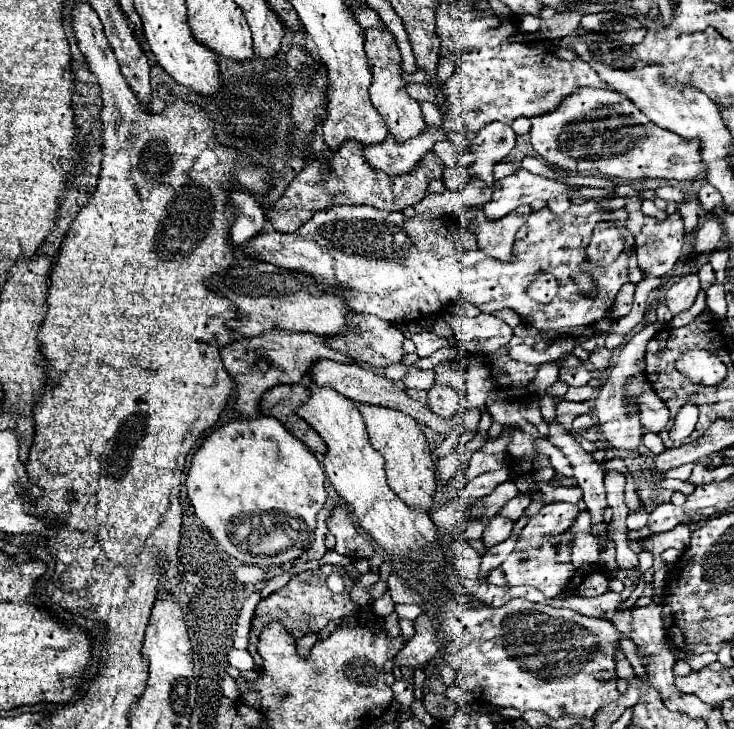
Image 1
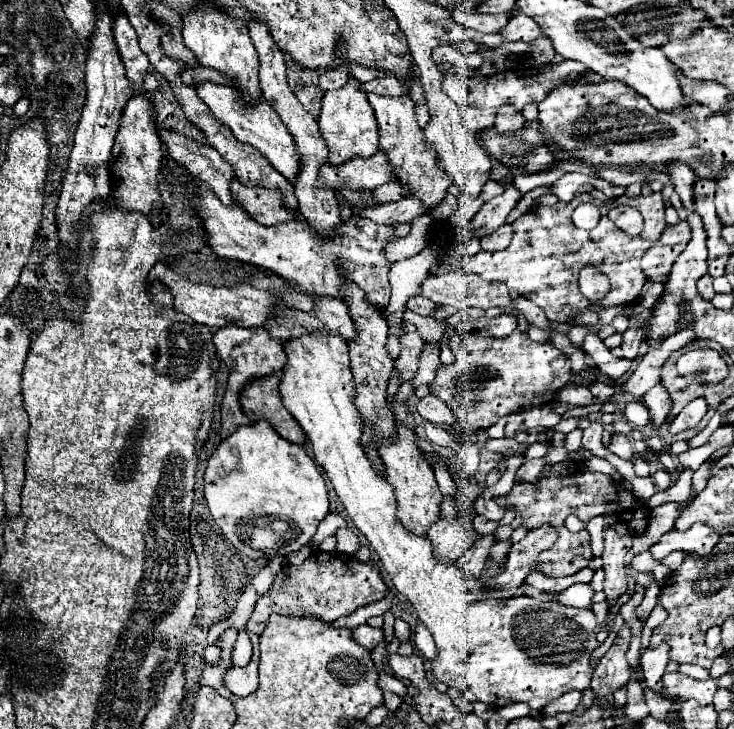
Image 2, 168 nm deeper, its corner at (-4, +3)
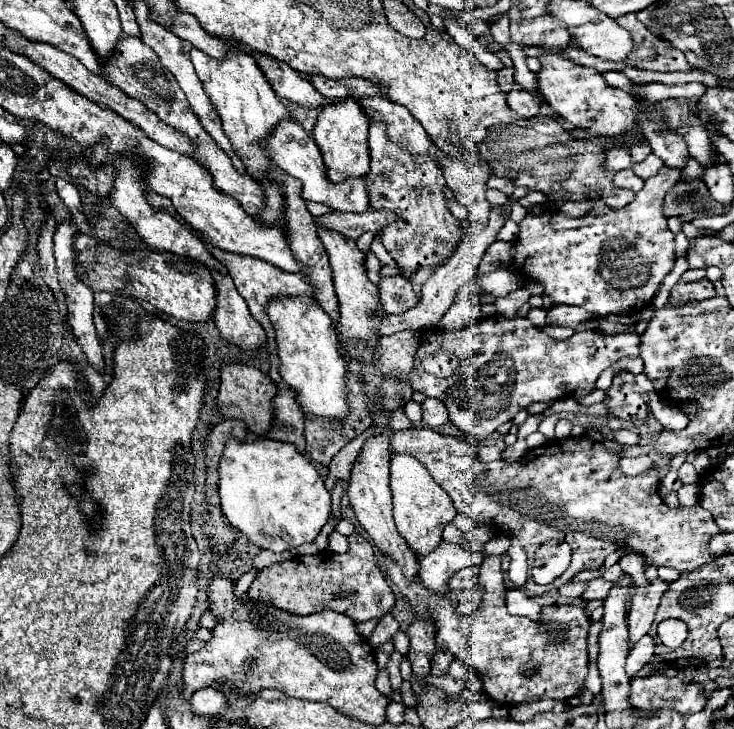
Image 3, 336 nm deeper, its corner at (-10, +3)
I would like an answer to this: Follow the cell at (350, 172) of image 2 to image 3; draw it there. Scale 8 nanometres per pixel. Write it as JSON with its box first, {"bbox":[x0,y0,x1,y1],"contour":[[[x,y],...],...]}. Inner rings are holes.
{"bbox":[265,120,369,214],"contour":[[[287,120],[287,122],[279,124],[277,130],[265,140],[265,148],[269,150],[273,162],[281,170],[285,170],[289,176],[303,182],[303,198],[305,200],[321,202],[321,204],[329,206],[331,210],[335,210],[335,212],[357,212],[357,214],[361,214],[361,212],[365,212],[369,208],[365,180],[345,180],[343,184],[331,184],[327,180],[327,176],[323,176],[323,162],[321,162],[323,158],[321,158],[319,146],[293,120]]]}

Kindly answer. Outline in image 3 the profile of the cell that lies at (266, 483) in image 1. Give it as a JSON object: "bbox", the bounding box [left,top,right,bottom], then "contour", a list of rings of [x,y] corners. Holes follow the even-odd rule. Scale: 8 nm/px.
{"bbox":[217,438,331,552],"contour":[[[269,438],[247,444],[227,440],[217,472],[227,522],[259,548],[283,552],[313,542],[331,516],[331,498],[321,476],[293,444]]]}

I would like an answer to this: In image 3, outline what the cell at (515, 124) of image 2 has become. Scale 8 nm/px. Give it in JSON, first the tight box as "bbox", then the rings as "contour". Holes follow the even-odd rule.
{"bbox":[507,84,541,118],"contour":[[[515,84],[511,88],[511,92],[507,94],[507,102],[513,112],[517,112],[519,116],[525,116],[525,118],[539,114],[539,106],[541,106],[541,98],[537,94],[531,94],[529,90],[525,90],[519,84]]]}

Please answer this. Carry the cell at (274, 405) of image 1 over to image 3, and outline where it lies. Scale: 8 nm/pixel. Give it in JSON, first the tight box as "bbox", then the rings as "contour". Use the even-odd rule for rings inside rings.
{"bbox":[217,364,275,436],"contour":[[[223,364],[221,366],[221,382],[217,394],[217,408],[223,420],[243,420],[247,430],[255,436],[263,436],[267,428],[271,428],[273,408],[271,400],[275,396],[275,384],[261,370],[245,364]]]}

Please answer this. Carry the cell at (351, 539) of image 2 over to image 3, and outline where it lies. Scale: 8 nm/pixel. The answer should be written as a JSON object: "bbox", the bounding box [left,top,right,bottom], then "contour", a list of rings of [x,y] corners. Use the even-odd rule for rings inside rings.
{"bbox":[327,530,349,554],"contour":[[[333,530],[333,532],[329,534],[329,542],[327,542],[327,546],[329,546],[331,552],[335,552],[335,554],[343,554],[343,552],[347,552],[349,542],[347,542],[347,538],[345,538],[343,534],[339,534],[337,530]]]}

